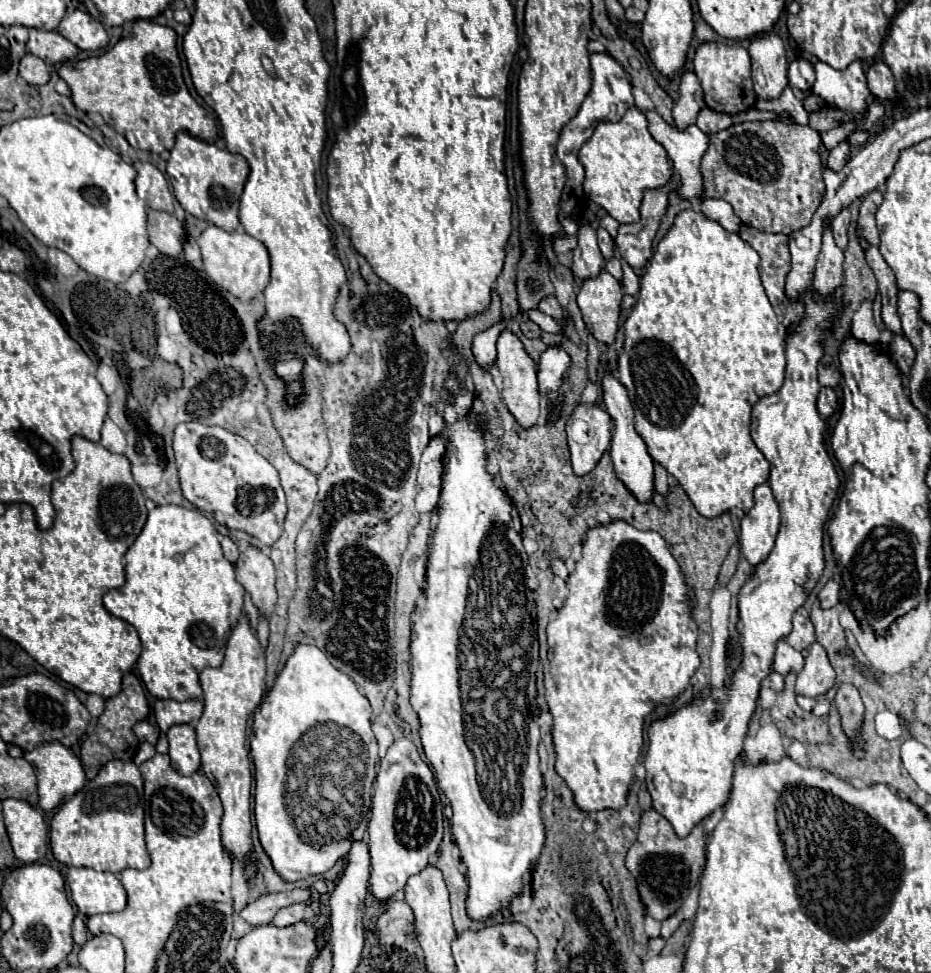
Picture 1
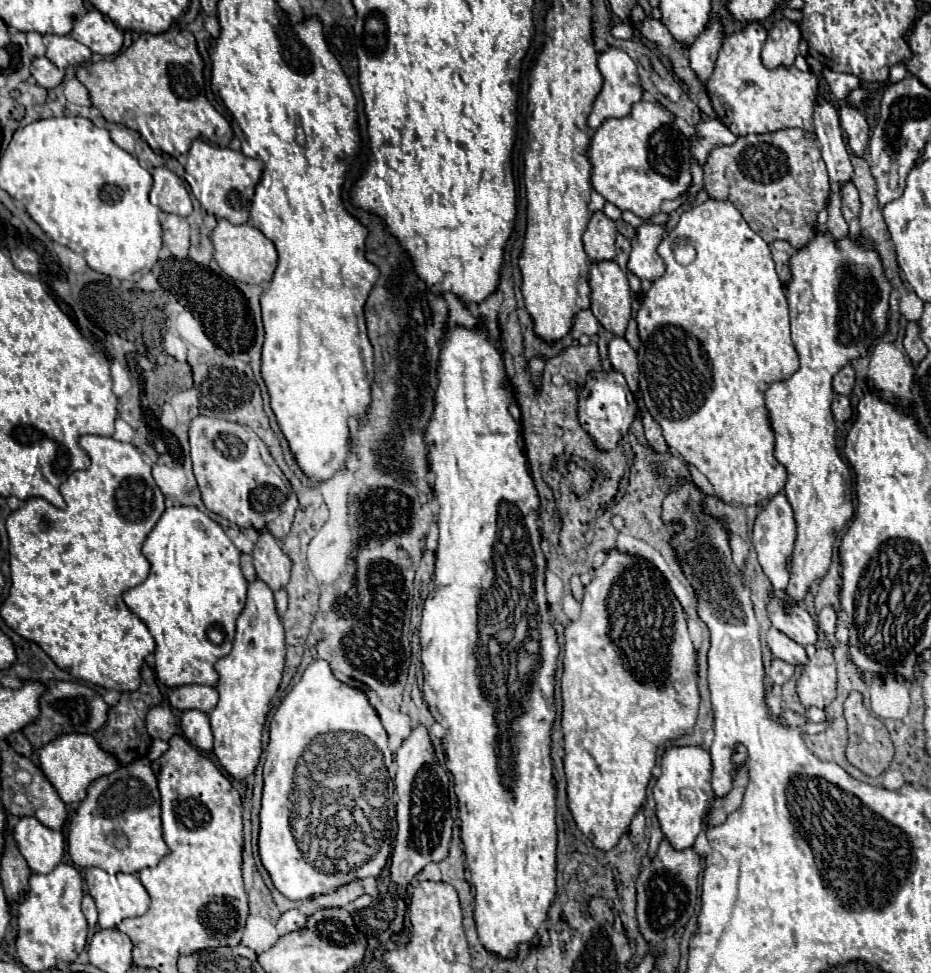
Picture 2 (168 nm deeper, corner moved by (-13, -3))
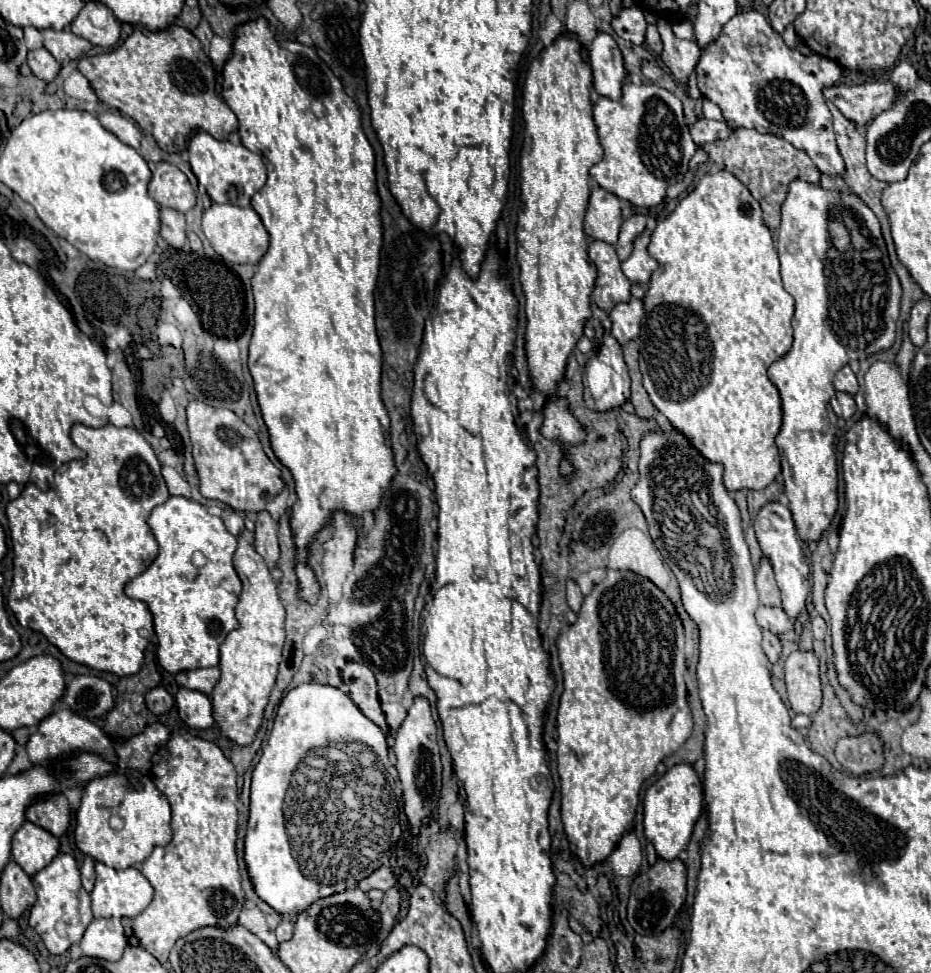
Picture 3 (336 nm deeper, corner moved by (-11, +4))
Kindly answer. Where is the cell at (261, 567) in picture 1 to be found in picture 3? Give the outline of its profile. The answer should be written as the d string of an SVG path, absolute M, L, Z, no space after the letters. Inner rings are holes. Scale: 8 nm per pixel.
M259 511L255 521L255 549L265 559L267 567L273 569L279 561L279 543L277 543L279 523L267 513Z

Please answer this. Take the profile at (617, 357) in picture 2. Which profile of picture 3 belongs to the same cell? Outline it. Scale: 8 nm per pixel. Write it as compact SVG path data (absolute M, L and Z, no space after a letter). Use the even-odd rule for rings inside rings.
M631 297L627 303L617 303L611 311L609 311L609 319L611 319L611 333L619 343L627 343L631 339L635 339L639 335L639 327L641 327L641 317L643 317L645 309L643 303L635 297Z

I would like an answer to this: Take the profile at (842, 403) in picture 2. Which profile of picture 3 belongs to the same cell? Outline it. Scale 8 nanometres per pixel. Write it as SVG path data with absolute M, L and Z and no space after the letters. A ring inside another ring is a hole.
M837 393L835 399L831 401L831 407L833 407L835 415L837 417L843 417L843 419L849 419L857 411L855 399L849 393Z

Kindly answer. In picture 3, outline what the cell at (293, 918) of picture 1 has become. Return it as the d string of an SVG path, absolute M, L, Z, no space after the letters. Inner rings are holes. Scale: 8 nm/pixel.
M283 917L279 927L275 929L275 937L277 937L279 943L283 943L283 941L289 941L291 935L293 935L293 923L291 923L289 917Z

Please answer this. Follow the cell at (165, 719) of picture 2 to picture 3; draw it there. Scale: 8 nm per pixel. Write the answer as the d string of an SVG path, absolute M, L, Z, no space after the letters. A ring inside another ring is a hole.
M155 687L145 695L145 703L153 715L163 715L173 707L173 697L163 687Z

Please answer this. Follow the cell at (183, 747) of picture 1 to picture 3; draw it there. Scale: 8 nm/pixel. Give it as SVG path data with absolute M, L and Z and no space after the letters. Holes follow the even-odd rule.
M179 689L175 699L177 699L179 715L189 727L207 729L215 723L213 705L205 693L193 691L193 689Z

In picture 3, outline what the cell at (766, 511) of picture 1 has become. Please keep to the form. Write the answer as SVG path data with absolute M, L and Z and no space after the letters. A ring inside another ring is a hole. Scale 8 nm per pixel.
M767 503L755 523L755 533L757 533L757 539L759 539L759 545L763 549L763 555L769 557L773 569L775 569L775 579L777 579L777 585L779 585L779 591L781 591L781 605L783 605L783 611L787 613L789 619L799 619L799 615L805 611L805 601L809 597L809 591L811 591L811 585L809 585L809 563L803 555L803 547L801 547L801 539L795 531L795 525L793 525L793 517L791 517L791 511L781 505L781 503Z

